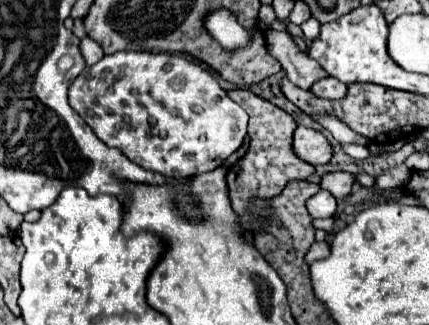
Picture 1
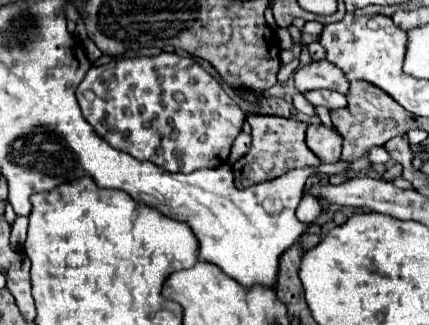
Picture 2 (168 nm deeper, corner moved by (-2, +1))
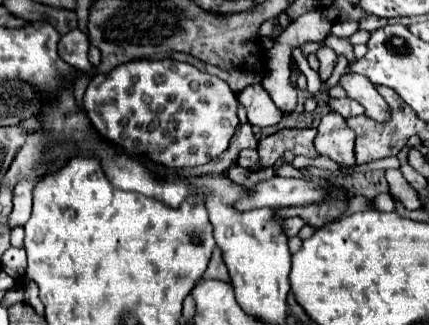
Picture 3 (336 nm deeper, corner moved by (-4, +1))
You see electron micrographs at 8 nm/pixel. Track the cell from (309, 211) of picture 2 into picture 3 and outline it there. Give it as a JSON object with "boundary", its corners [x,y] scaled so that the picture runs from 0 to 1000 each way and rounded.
{"boundary":[[[681,668],[681,674],[667,674],[667,680],[662,680],[657,711],[662,711],[662,723],[667,723],[667,729],[685,729],[704,698],[709,698],[704,674],[699,674],[699,668]]]}

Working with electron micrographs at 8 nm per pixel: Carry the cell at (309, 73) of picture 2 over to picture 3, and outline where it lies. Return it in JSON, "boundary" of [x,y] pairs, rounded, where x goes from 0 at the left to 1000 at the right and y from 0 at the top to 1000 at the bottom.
{"boundary":[[[802,225],[793,237],[793,262],[807,274],[816,305],[834,311],[848,329],[853,360],[862,360],[876,378],[909,372],[909,329],[895,311],[895,298],[876,280],[876,268],[862,255],[862,243],[834,225]]]}

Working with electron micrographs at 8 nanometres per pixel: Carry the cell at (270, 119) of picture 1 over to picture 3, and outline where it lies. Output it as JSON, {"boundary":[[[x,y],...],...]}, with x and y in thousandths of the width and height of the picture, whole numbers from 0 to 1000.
{"boundary":[[[657,397],[601,440],[611,514],[634,514],[667,465],[709,483],[741,483],[732,458],[737,397]]]}

